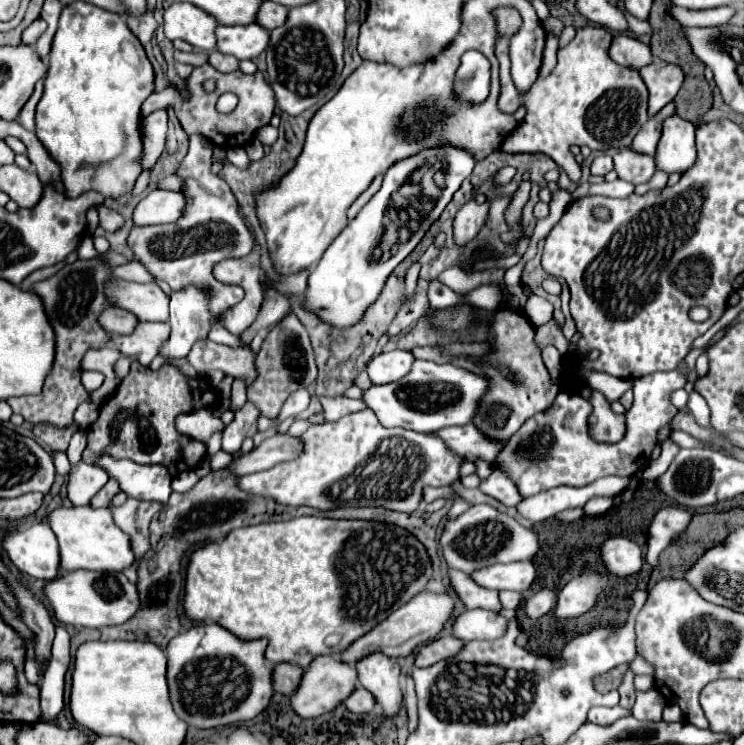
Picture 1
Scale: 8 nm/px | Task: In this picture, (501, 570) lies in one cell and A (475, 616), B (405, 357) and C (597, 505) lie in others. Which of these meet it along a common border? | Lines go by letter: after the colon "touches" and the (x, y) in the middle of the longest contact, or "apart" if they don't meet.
A: apart
B: apart
C: apart

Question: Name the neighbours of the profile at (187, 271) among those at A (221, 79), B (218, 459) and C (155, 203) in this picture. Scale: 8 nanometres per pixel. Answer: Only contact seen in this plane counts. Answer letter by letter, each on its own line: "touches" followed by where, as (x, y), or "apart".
A: touches (204, 138)
B: apart
C: touches (168, 223)

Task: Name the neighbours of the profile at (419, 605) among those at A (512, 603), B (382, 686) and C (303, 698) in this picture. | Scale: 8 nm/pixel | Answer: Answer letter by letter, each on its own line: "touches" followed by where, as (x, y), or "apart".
A: apart
B: touches (375, 652)
C: touches (346, 661)

